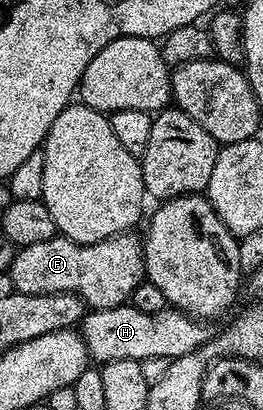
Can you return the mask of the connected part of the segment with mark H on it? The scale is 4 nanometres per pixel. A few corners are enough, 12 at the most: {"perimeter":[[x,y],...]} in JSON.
{"perimeter":[[176,308],[87,312],[93,364],[194,353],[214,329]]}

